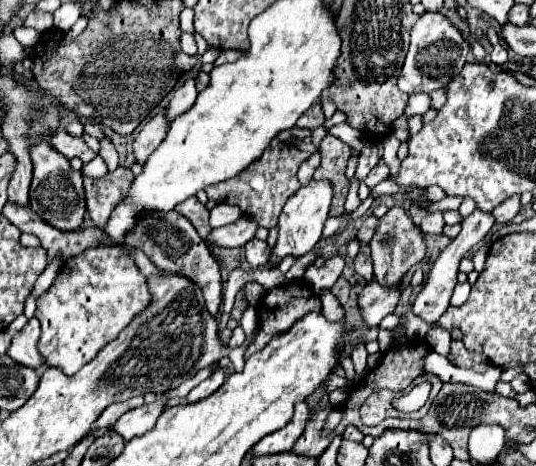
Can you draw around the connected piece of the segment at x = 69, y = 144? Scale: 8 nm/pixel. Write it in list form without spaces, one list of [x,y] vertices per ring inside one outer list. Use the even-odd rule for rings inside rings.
[[[58,131],[52,137],[52,147],[56,147],[56,151],[66,155],[68,159],[80,157],[84,163],[88,163],[90,159],[96,157],[96,153],[92,149],[88,149],[88,145],[82,141],[82,137],[74,137],[74,135],[66,133],[66,131]]]

